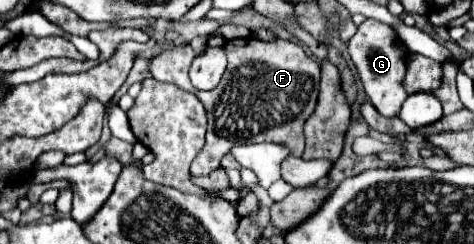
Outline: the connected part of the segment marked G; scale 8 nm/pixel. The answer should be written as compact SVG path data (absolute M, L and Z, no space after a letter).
M365 19L357 27L357 33L349 39L349 55L359 71L365 93L369 101L375 105L375 109L385 117L399 117L401 105L407 99L407 91L403 87L403 77L407 69L407 53L399 49L393 29L381 21Z

